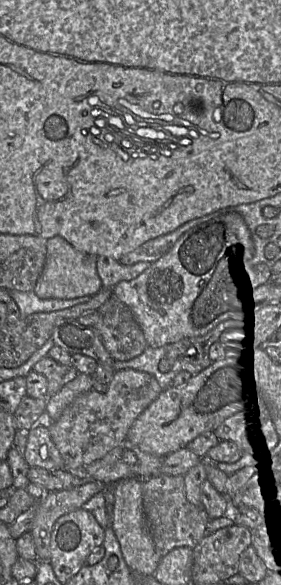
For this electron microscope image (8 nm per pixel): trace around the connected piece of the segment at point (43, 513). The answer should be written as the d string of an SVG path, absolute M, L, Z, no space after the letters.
M95 480L84 481L72 489L47 492L37 500L29 530L35 545L36 561L49 562L51 531L55 522L61 516L81 508L94 495L103 492L105 487L105 484Z

